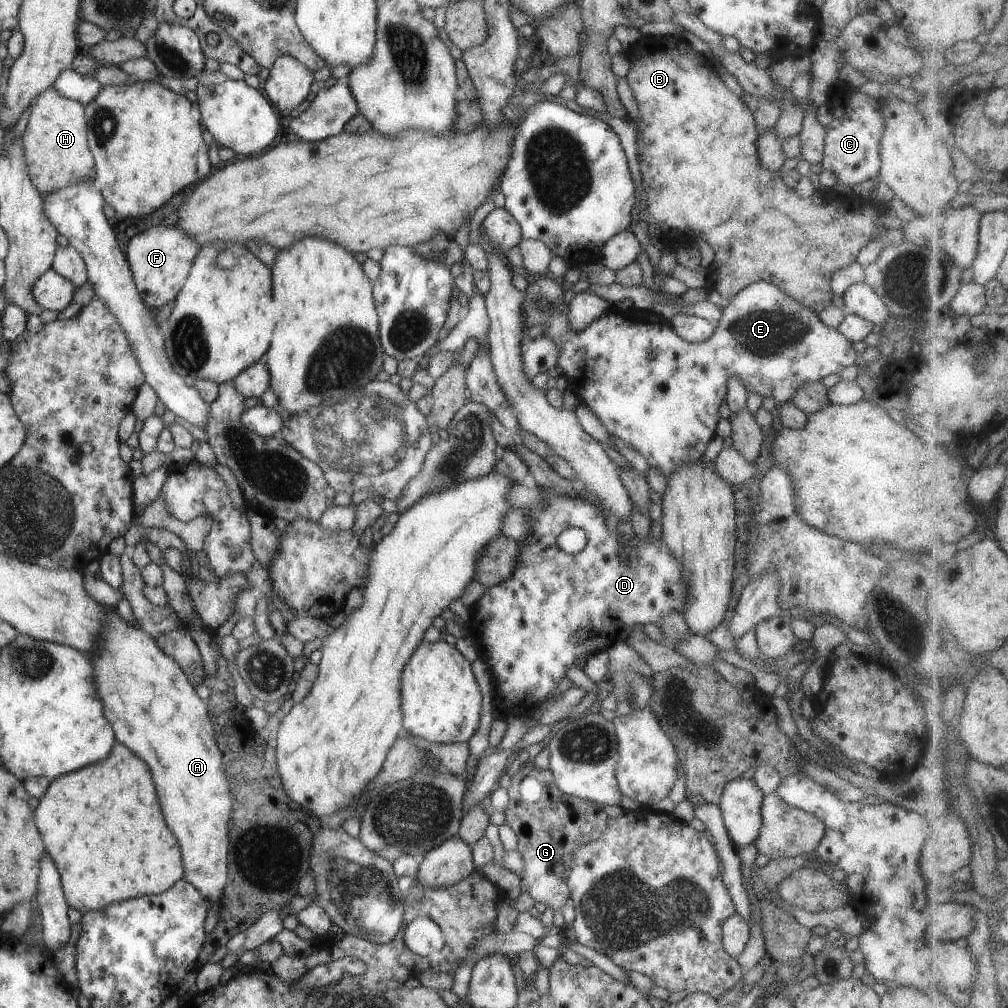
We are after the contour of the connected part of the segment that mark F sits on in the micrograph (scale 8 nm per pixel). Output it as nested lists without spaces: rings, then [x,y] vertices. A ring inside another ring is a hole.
[[[178,224],[154,226],[131,238],[126,246],[126,258],[144,304],[161,309],[172,302],[182,290],[198,252],[194,238],[186,236]]]

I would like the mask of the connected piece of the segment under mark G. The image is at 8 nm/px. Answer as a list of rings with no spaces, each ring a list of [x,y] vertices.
[[[526,762],[515,775],[511,776],[511,785],[507,793],[509,805],[505,810],[505,824],[508,824],[518,836],[517,851],[524,861],[521,880],[523,889],[527,890],[536,902],[543,902],[546,907],[550,906],[554,910],[561,909],[570,897],[567,875],[574,864],[572,852],[580,846],[598,840],[608,828],[609,816],[601,804],[564,794],[557,787],[552,772],[549,769],[538,768],[534,763]]]

